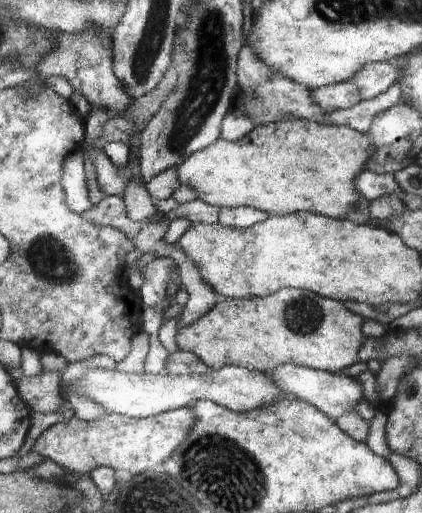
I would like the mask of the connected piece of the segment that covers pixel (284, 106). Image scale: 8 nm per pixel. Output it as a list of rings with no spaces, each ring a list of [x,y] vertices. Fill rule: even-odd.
[[[248,44],[239,50],[237,58],[237,83],[240,94],[245,98],[245,105],[250,118],[257,125],[265,125],[276,121],[285,121],[298,117],[306,122],[331,123],[328,109],[323,109],[317,102],[314,102],[312,91],[303,84],[294,82],[291,78],[285,77],[282,73],[269,67]]]

